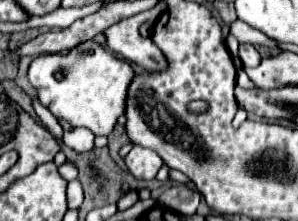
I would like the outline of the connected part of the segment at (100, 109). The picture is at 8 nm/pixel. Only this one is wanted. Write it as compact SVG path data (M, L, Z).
M86 41L68 53L40 55L32 61L28 79L38 91L38 99L52 115L70 121L74 127L86 127L94 135L110 135L116 119L124 115L126 91L134 69L112 57L102 45Z

